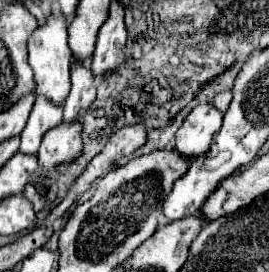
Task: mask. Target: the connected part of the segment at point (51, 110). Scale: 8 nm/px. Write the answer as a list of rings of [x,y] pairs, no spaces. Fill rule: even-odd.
[[[39,95],[35,99],[29,121],[21,133],[21,153],[25,153],[25,155],[37,153],[37,149],[41,145],[41,137],[63,119],[61,111],[63,111],[63,105],[49,103],[49,99],[45,99],[43,95]]]

